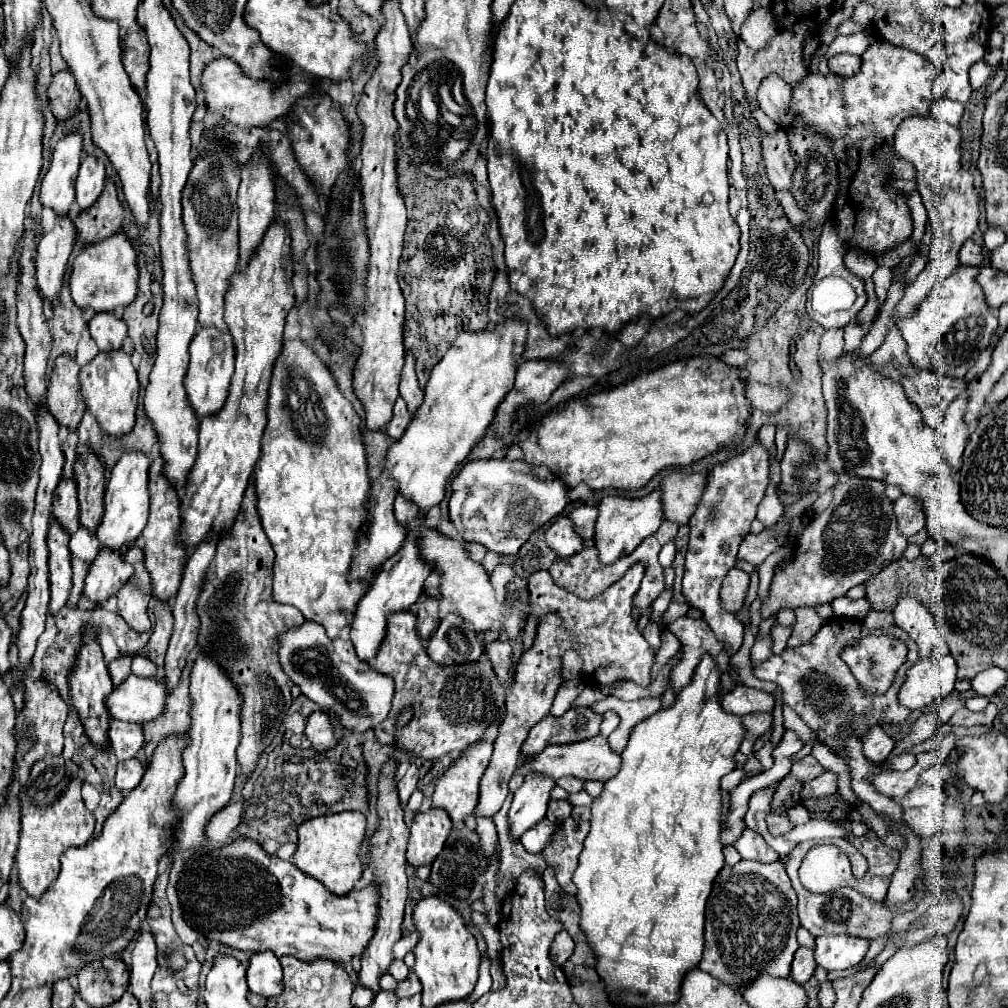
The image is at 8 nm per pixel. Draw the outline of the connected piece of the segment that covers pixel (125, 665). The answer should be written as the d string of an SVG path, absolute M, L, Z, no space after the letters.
M122 657L122 671L112 671L112 681L118 685L118 683L122 683L132 671L130 671L130 663L132 663L132 659L130 657Z

